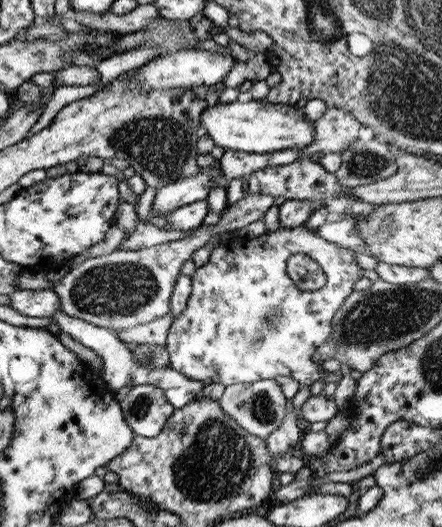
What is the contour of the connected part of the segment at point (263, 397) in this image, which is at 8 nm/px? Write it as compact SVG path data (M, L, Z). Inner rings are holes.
M272 379L227 385L217 402L227 417L230 417L239 427L251 435L261 439L266 439L272 431L275 431L282 424L288 409L288 400L283 396L281 387Z

